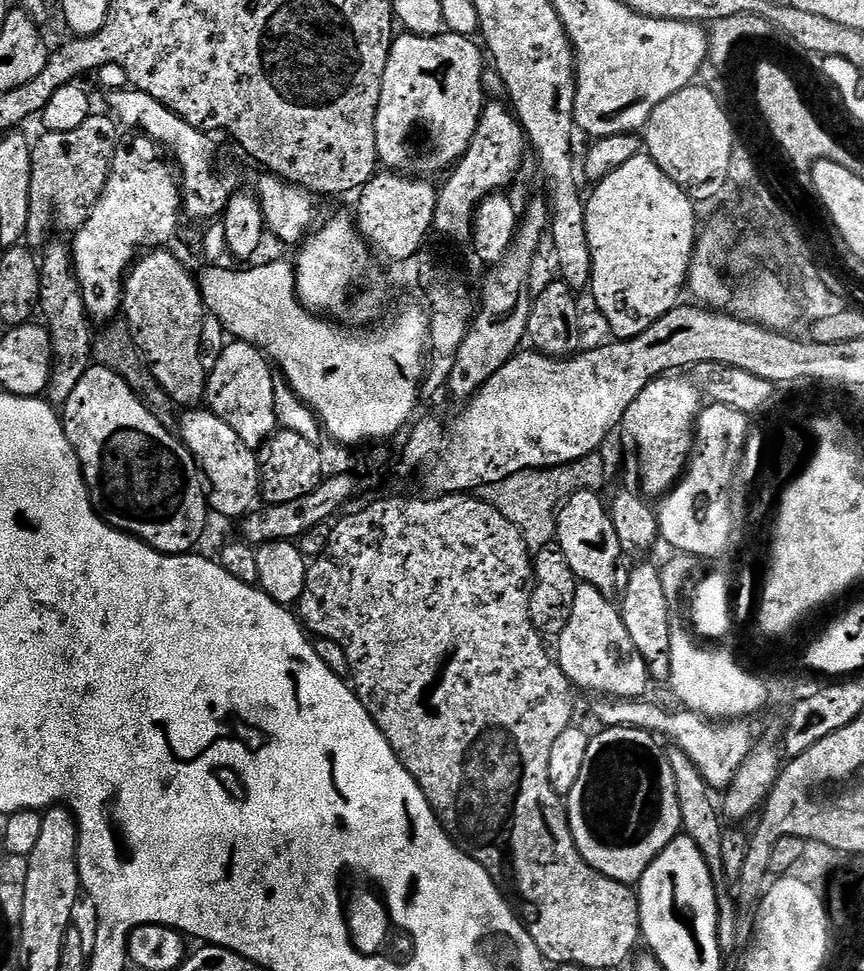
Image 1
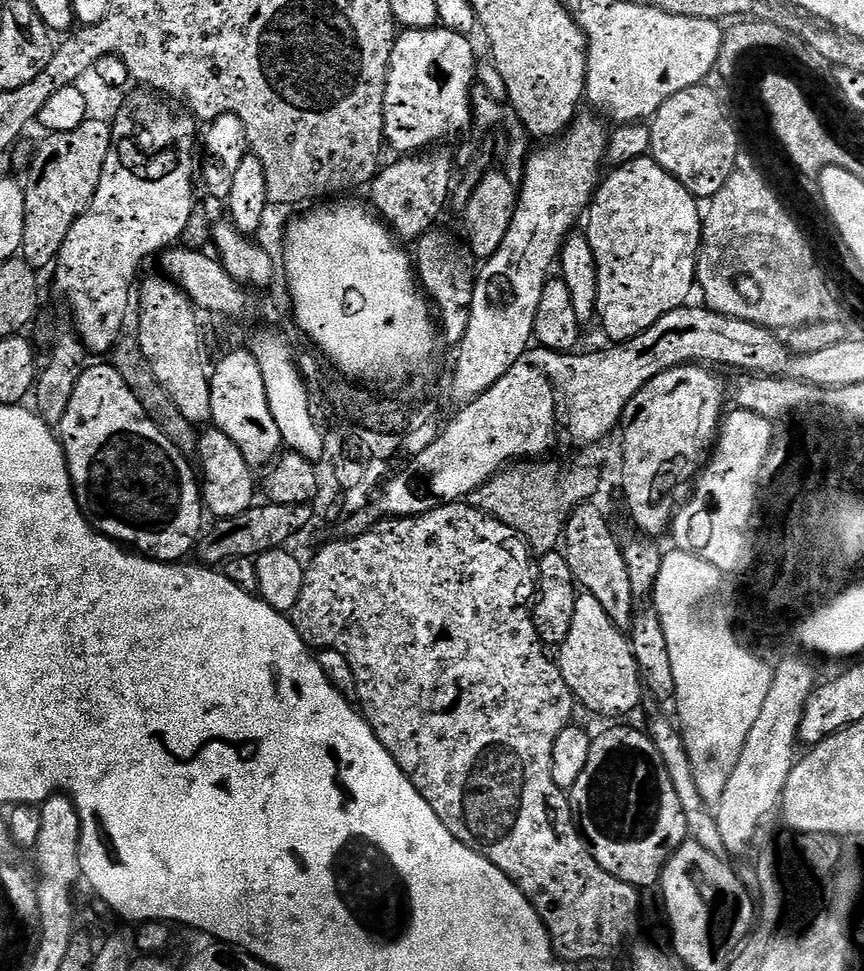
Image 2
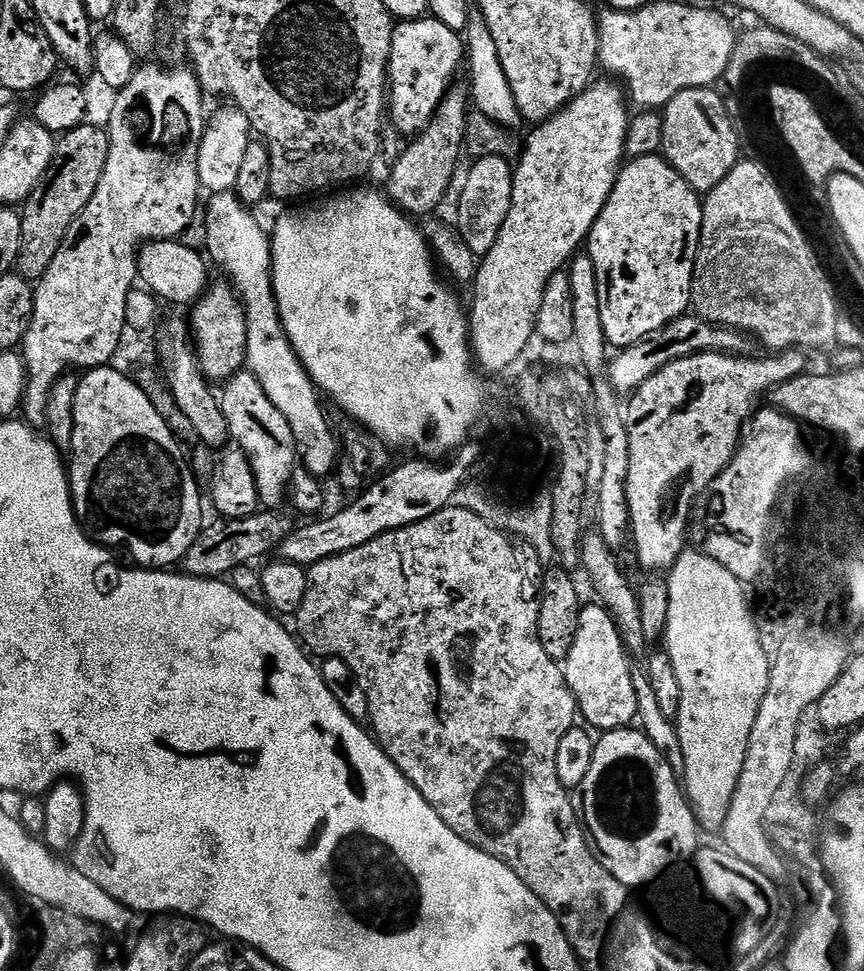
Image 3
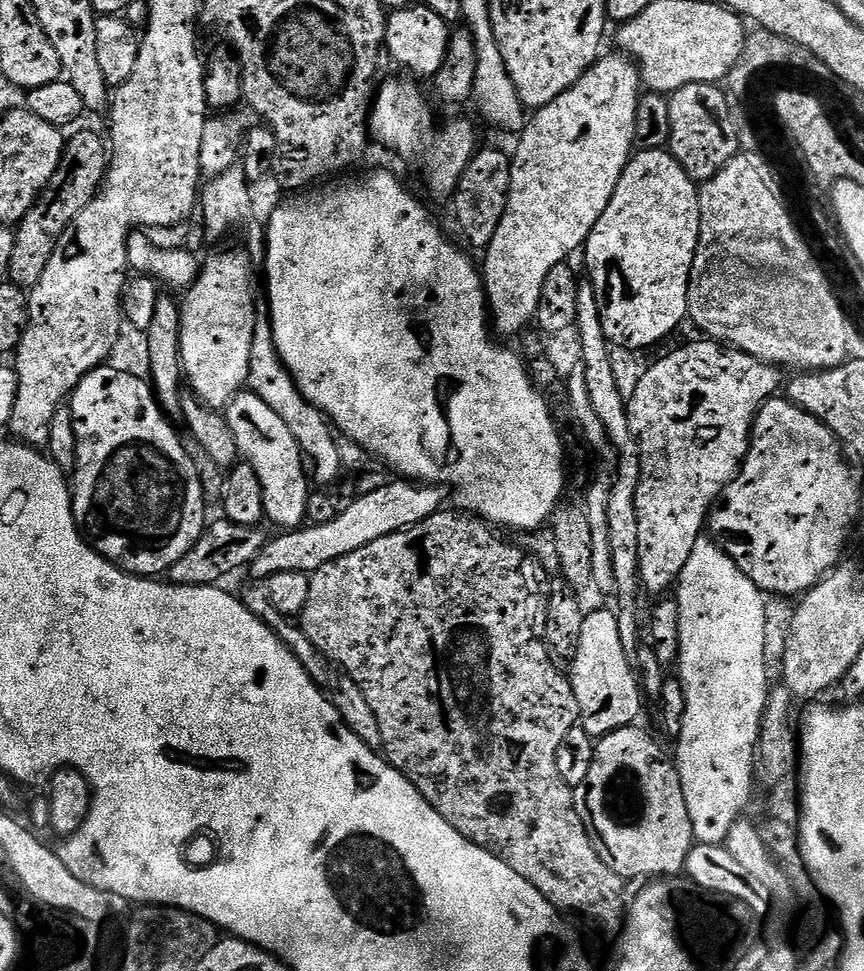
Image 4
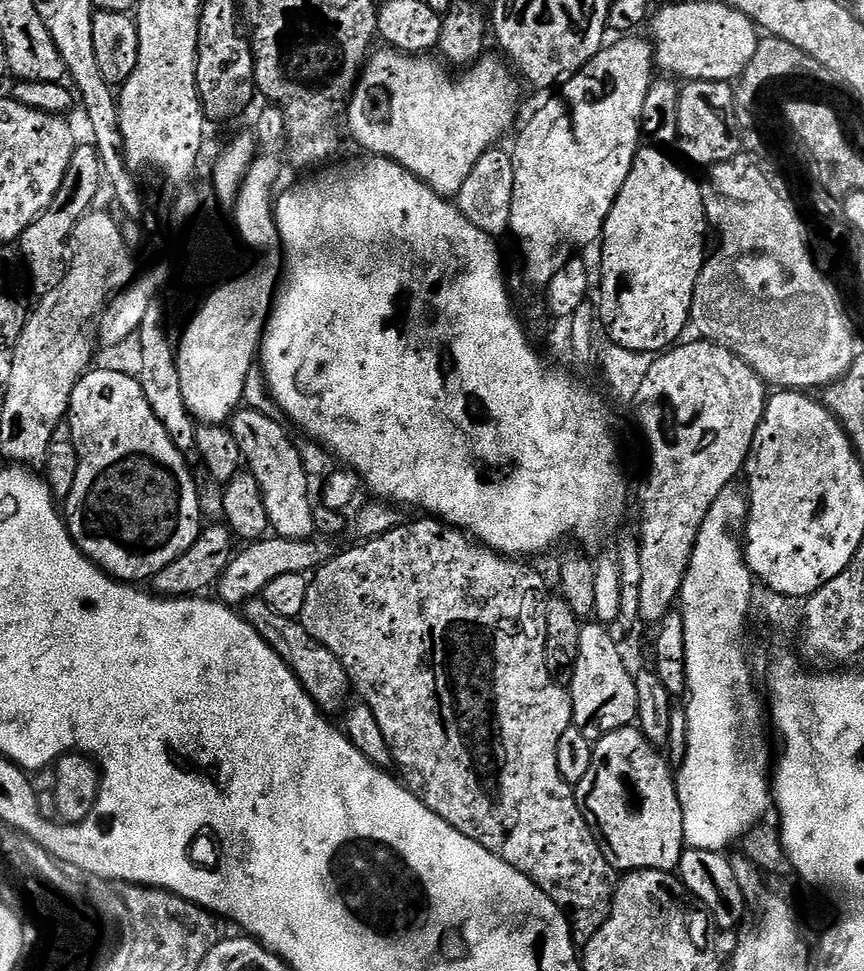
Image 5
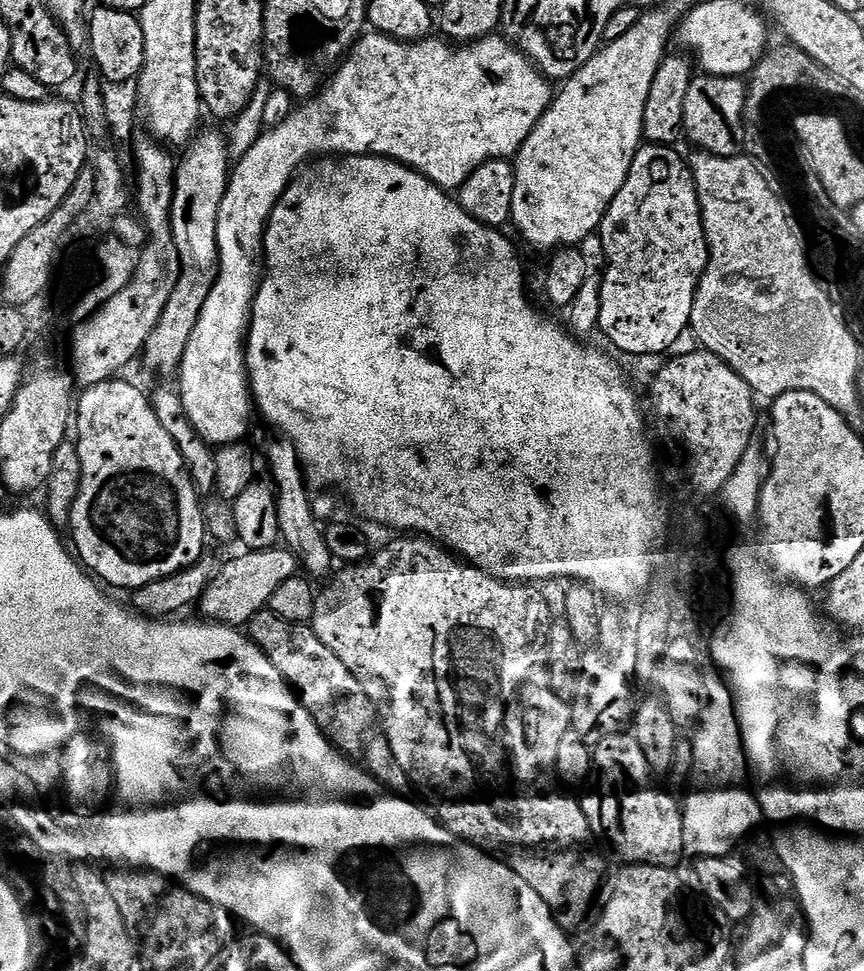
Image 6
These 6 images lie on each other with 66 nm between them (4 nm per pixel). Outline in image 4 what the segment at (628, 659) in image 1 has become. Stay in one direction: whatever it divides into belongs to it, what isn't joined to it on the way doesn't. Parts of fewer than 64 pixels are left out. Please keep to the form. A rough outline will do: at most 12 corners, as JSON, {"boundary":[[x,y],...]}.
{"boundary":[[592,612],[570,679],[593,738],[635,725],[641,681],[618,615]]}

